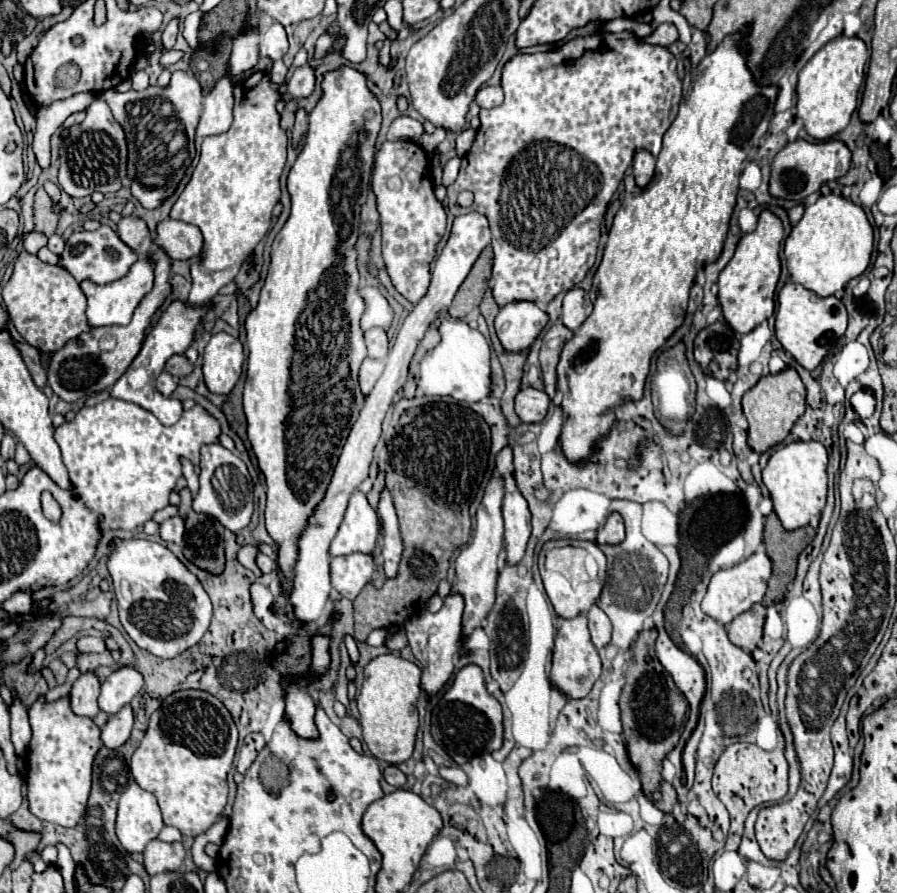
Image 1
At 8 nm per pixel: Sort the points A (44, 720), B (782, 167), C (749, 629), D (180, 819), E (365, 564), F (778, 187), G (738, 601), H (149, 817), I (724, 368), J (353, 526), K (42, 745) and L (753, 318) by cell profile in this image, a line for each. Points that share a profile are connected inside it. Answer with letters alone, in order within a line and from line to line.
A K
B F
C
D
E
G
H
I
J
L

